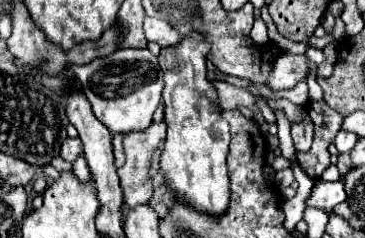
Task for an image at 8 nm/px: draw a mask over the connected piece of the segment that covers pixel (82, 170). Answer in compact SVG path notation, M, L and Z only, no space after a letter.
M83 154L73 162L73 172L81 182L87 182L91 179L91 173Z

